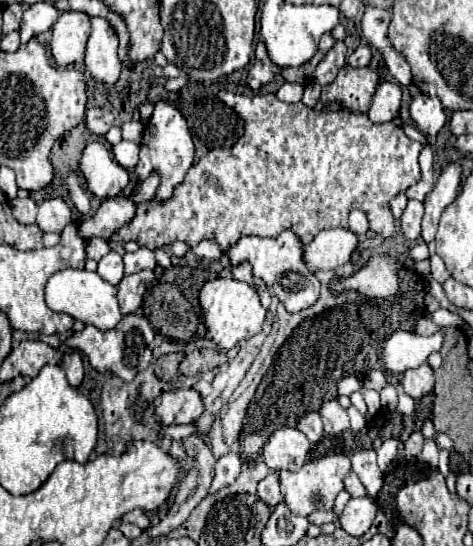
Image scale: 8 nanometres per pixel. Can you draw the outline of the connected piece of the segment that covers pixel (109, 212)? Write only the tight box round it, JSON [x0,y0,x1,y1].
[77,195,137,239]

